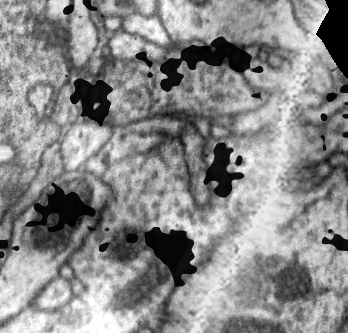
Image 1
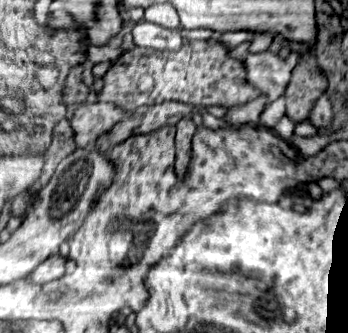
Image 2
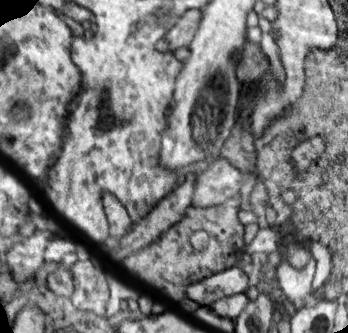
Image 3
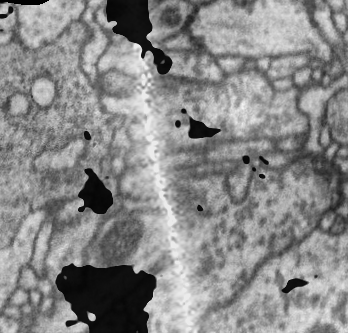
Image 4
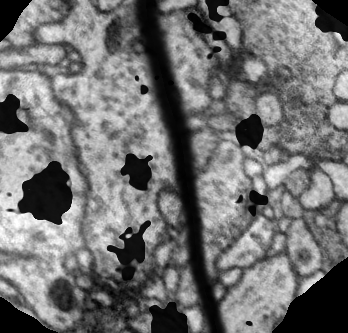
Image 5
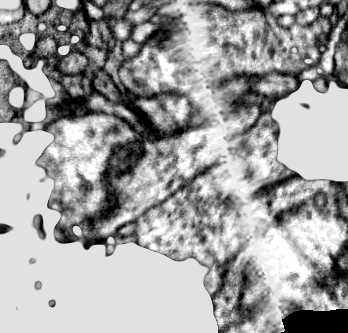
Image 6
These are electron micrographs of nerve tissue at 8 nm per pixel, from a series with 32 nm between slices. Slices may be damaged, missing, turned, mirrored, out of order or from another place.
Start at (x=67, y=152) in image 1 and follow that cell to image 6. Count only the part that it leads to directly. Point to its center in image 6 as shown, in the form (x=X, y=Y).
(x=168, y=113)

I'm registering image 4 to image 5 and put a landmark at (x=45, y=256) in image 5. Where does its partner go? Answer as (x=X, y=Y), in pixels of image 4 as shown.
(x=344, y=252)

